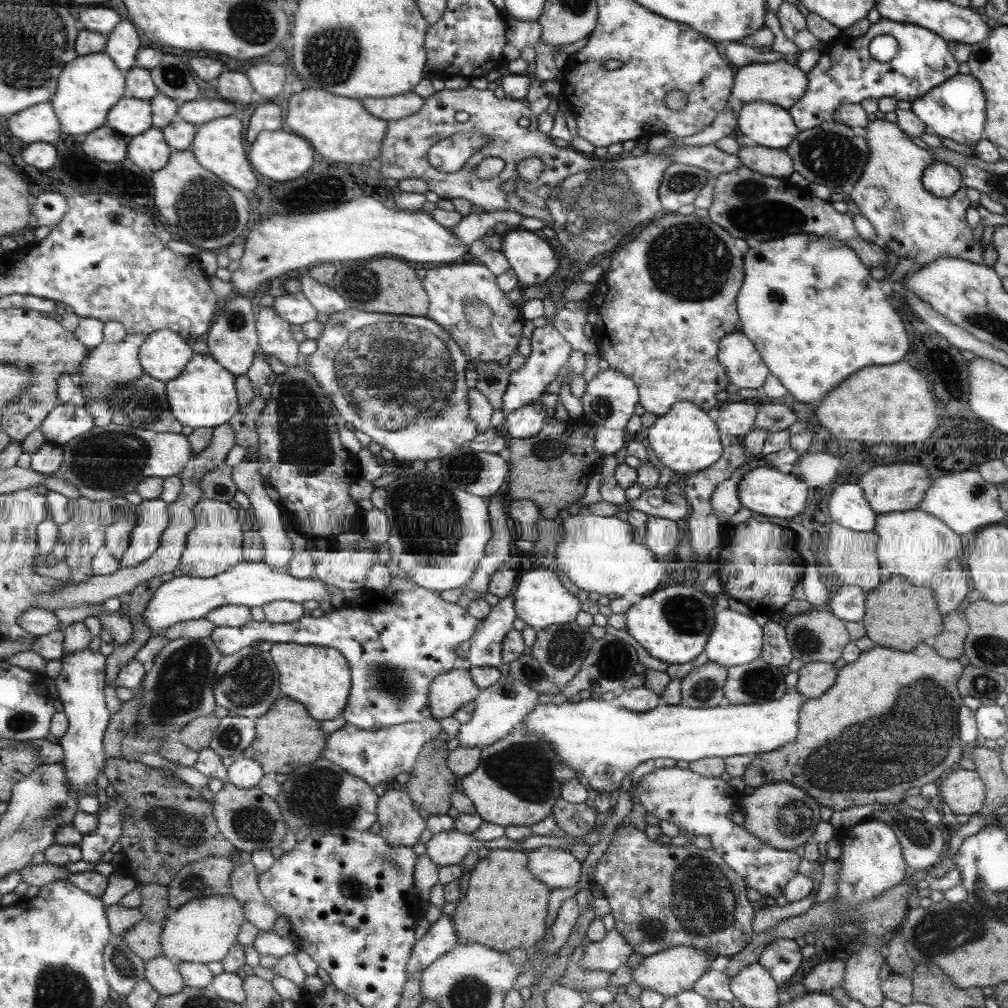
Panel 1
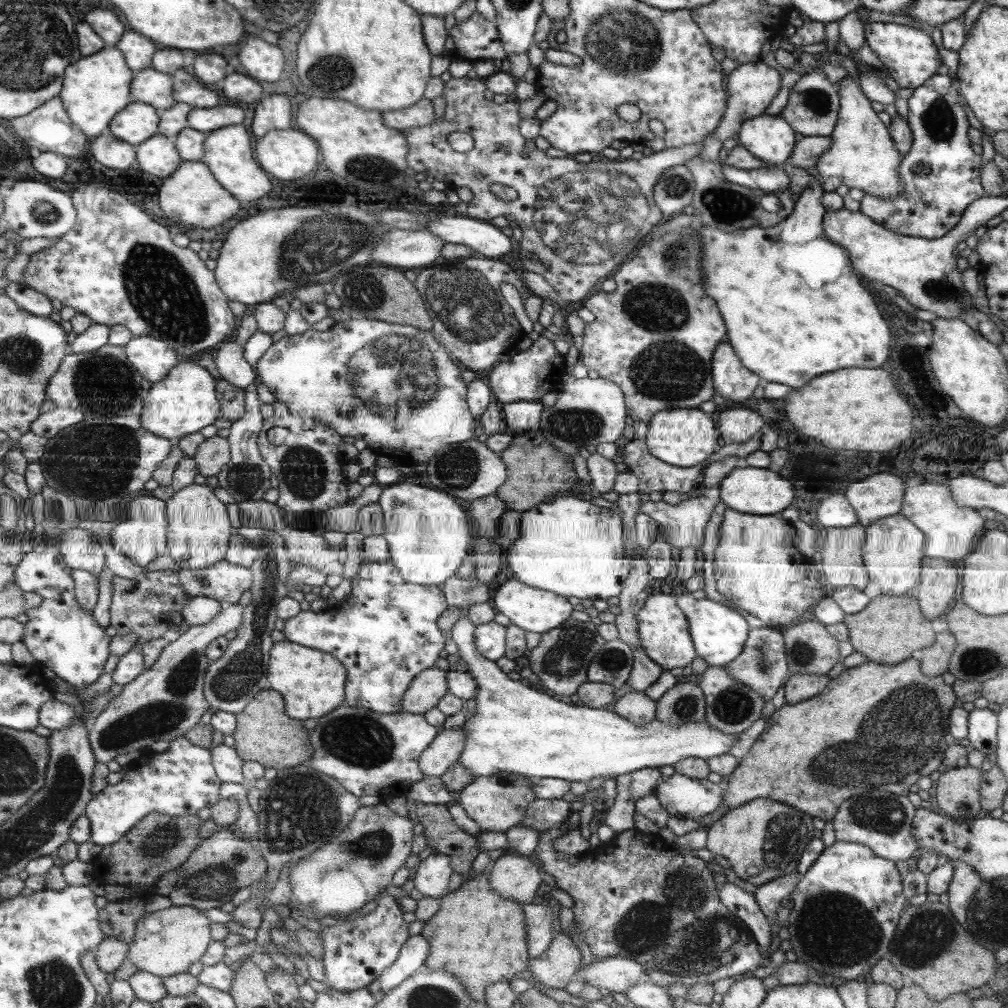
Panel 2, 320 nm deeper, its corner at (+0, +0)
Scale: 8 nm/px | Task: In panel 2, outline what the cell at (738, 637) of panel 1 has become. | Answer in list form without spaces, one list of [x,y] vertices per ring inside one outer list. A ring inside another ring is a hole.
[[[681,594],[674,599],[688,620],[690,639],[695,645],[695,652],[698,652],[699,658],[713,667],[722,667],[741,654],[749,628],[736,611],[733,612],[726,605],[706,597],[695,600],[691,595]]]

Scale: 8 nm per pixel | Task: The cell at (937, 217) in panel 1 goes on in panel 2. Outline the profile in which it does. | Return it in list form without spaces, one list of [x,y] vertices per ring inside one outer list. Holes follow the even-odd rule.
[[[846,75],[839,82],[838,111],[833,130],[830,134],[830,145],[817,157],[814,168],[817,170],[822,187],[827,192],[833,192],[837,186],[847,186],[847,188],[858,188],[864,194],[870,194],[877,198],[890,199],[902,192],[902,181],[898,179],[898,168],[901,164],[901,153],[894,147],[889,129],[885,128],[879,120],[877,114],[869,105],[870,100],[857,88],[851,76]]]

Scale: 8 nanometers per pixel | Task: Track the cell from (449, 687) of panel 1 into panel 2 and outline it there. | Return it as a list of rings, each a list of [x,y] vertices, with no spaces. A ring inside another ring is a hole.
[[[426,668],[415,675],[410,686],[402,696],[402,712],[425,715],[438,704],[438,700],[447,694],[445,686],[445,671]]]

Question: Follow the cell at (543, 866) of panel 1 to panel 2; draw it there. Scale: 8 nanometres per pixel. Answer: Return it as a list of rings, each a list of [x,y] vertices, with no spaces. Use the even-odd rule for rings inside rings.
[[[500,855],[489,865],[490,888],[499,896],[518,902],[521,906],[532,902],[539,883],[539,866],[529,856]]]

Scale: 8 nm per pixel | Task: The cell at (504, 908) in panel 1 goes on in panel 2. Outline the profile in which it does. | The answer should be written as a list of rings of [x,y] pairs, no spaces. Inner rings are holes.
[[[489,870],[469,875],[457,890],[443,894],[439,910],[423,923],[420,934],[429,943],[424,966],[454,974],[466,986],[466,992],[480,1003],[491,984],[509,982],[514,974],[529,966],[526,914],[518,902],[499,896],[490,888]]]

